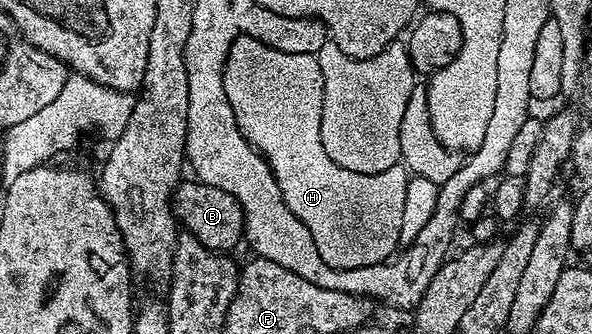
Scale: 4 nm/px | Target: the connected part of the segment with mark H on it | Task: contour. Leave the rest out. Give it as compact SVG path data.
M245 42L239 44L235 62L231 62L231 48L225 48L225 56L225 61L221 60L225 102L230 103L232 112L239 116L243 136L249 140L254 156L261 156L268 171L269 168L273 171L271 182L277 187L287 210L291 210L291 214L295 214L295 218L307 226L315 242L315 250L319 250L323 262L332 268L362 268L386 263L401 244L403 200L407 198L410 178L405 164L400 162L382 173L364 176L363 173L348 172L325 156L325 148L320 141L323 72L316 55L308 51L294 54L292 50L279 50L275 44Z

